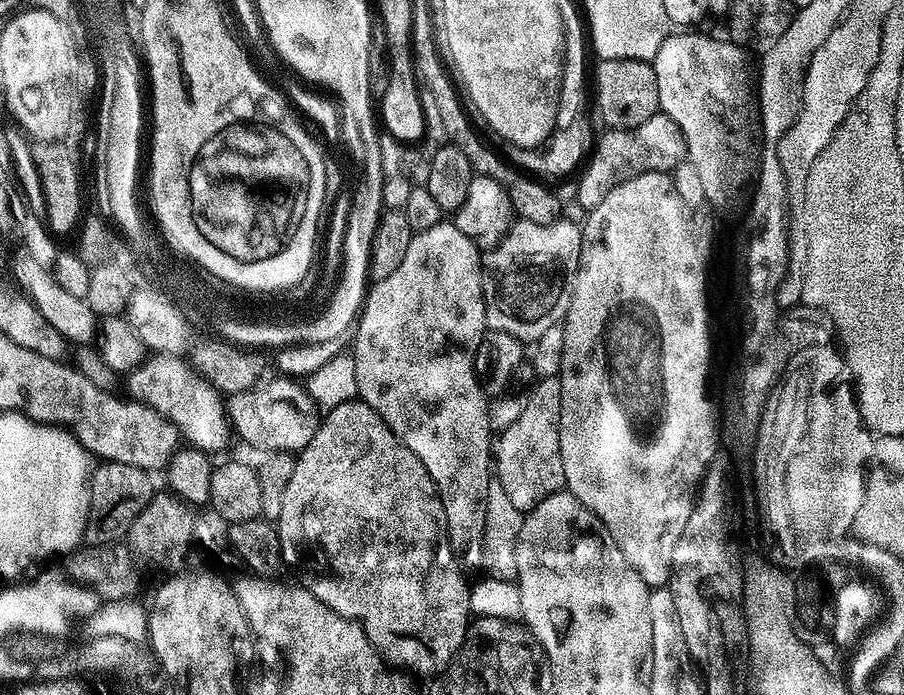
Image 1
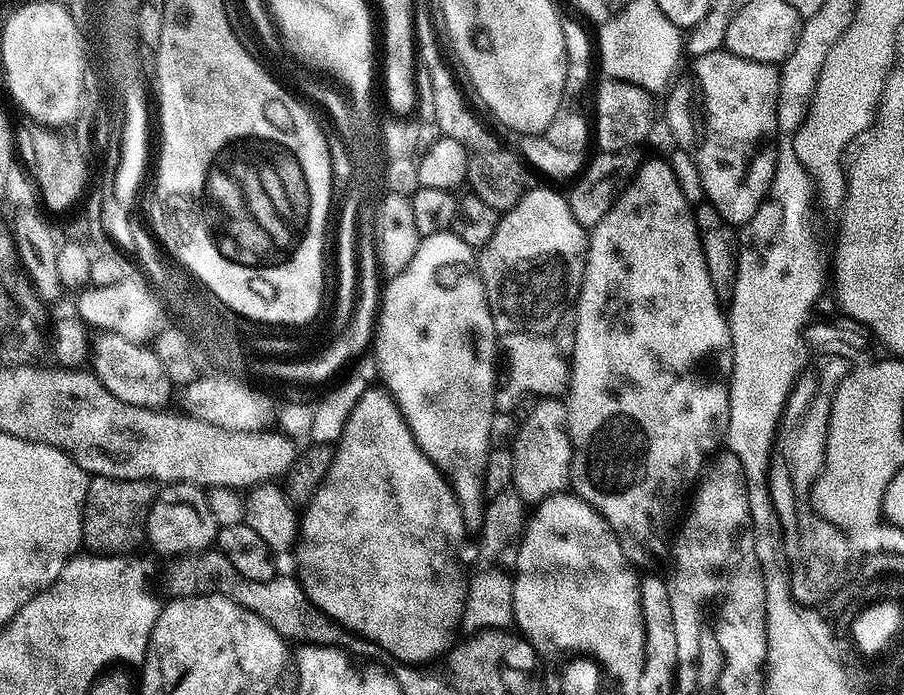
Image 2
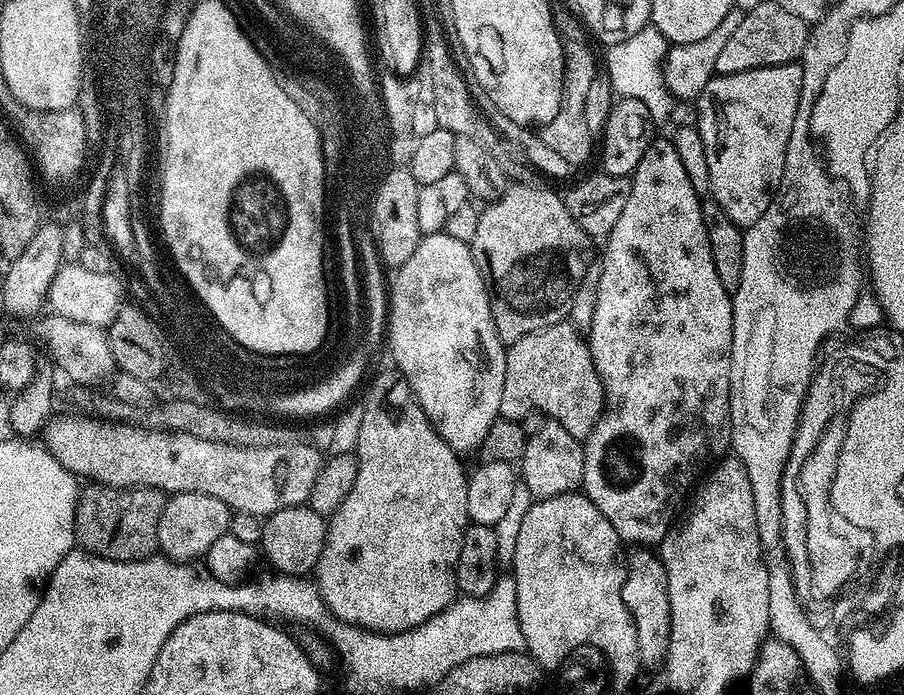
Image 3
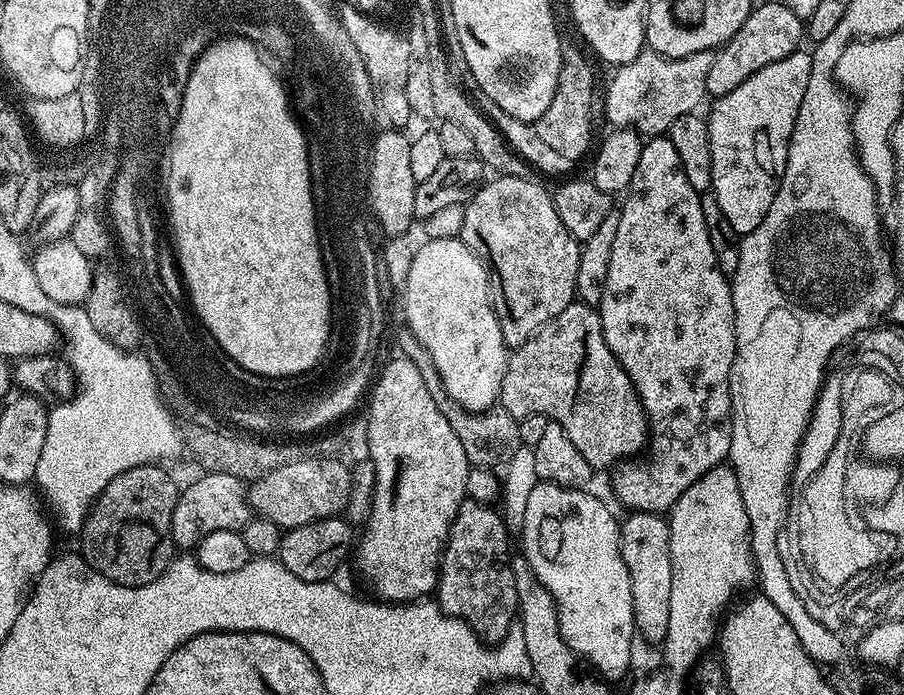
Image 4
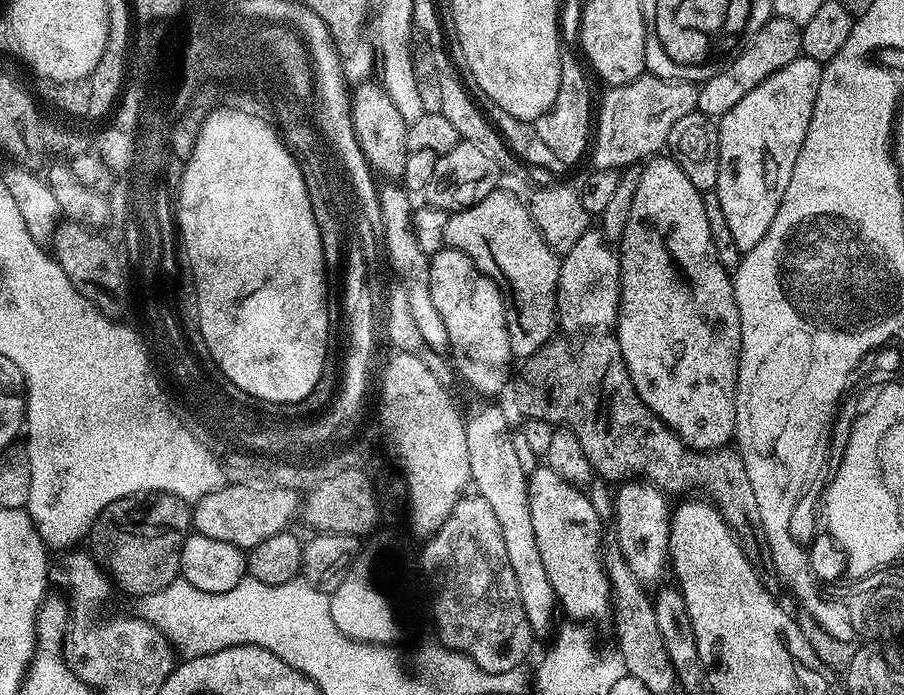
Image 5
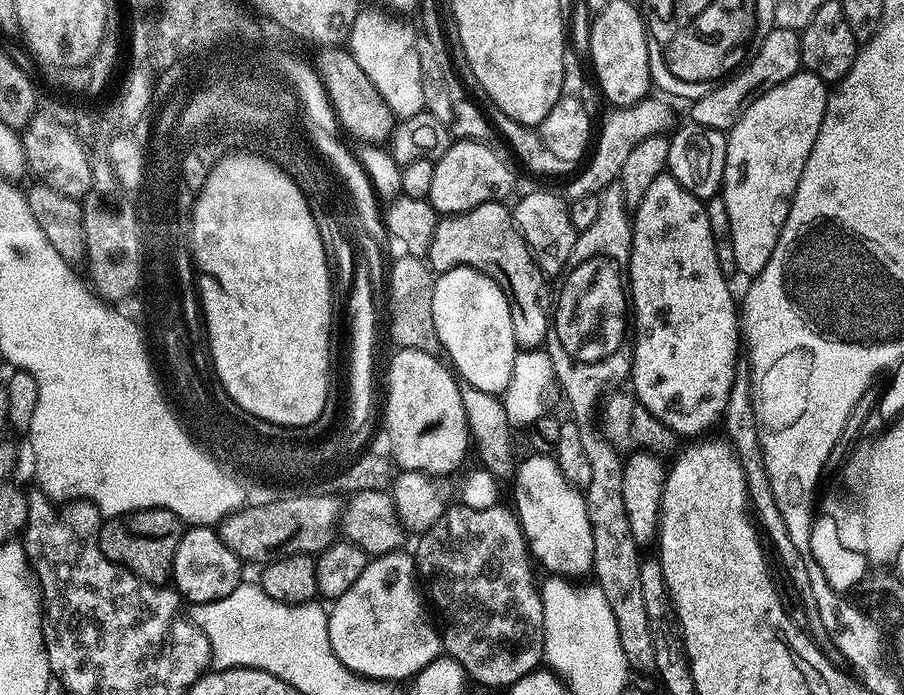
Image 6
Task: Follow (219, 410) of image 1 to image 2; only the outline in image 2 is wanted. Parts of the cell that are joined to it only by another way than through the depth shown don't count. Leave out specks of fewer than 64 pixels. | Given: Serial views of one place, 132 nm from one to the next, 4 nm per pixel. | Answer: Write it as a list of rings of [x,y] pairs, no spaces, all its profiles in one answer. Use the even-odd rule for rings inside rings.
[[[105,331],[95,339],[91,347],[90,368],[96,377],[122,402],[130,402],[134,406],[164,410],[169,407],[168,399],[174,392],[170,378],[166,378],[166,370],[162,368],[162,356],[150,350],[135,339],[120,336],[118,333]]]

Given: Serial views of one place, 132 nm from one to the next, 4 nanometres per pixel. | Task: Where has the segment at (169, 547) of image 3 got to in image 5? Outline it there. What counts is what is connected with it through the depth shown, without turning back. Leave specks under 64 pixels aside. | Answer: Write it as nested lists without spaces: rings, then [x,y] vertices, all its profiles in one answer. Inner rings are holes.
[[[230,484],[208,492],[195,501],[192,508],[192,528],[206,538],[230,542],[245,550],[252,549],[266,538],[289,527],[292,515],[298,512],[298,492],[294,489],[275,488],[258,484]]]

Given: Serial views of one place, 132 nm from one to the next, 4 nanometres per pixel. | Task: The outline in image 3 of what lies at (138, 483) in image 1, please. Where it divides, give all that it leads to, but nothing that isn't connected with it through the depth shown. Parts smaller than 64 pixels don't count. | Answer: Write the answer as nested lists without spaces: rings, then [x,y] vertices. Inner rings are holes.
[[[93,483],[79,493],[76,502],[76,539],[79,547],[86,552],[92,552],[95,556],[101,556],[107,560],[145,560],[153,555],[158,548],[158,522],[162,518],[165,493],[158,488],[111,488],[105,484]]]

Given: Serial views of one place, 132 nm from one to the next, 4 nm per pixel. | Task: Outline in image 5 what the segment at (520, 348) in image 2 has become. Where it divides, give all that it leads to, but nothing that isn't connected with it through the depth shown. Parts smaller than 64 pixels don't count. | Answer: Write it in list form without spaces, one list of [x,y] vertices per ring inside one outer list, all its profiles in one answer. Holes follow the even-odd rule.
[[[597,334],[564,339],[568,340],[549,340],[533,356],[527,357],[521,363],[524,365],[521,366],[520,377],[516,380],[517,406],[532,420],[545,420],[551,426],[563,426],[572,431],[582,445],[586,458],[590,458],[590,466],[597,477],[605,476],[608,480],[616,480],[615,482],[653,484],[659,492],[672,498],[687,497],[684,496],[687,492],[701,492],[704,495],[701,497],[722,514],[726,526],[739,542],[742,554],[746,554],[746,562],[750,562],[754,574],[758,574],[758,582],[762,582],[768,592],[779,593],[782,585],[774,570],[774,554],[770,554],[770,542],[766,538],[766,529],[762,526],[754,486],[750,483],[750,474],[746,474],[746,462],[742,462],[735,447],[725,446],[709,452],[686,447],[652,413],[650,406],[642,402],[622,358],[618,341],[603,339]]]

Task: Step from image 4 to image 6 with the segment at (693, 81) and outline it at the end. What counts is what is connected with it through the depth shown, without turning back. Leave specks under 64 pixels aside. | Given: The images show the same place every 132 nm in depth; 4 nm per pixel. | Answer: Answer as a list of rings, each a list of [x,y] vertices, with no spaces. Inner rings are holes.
[[[645,98],[638,101],[637,104],[631,104],[625,108],[613,107],[611,109],[612,113],[605,118],[604,125],[601,128],[599,125],[598,139],[595,141],[594,151],[591,153],[590,159],[583,165],[584,172],[578,173],[568,188],[567,195],[569,197],[599,194],[609,184],[617,183],[622,170],[622,162],[626,162],[630,150],[634,150],[634,146],[638,146],[638,142],[642,142],[642,138],[667,133],[673,127],[672,108],[667,104],[669,101],[667,99],[664,99],[665,101],[652,99]]]

